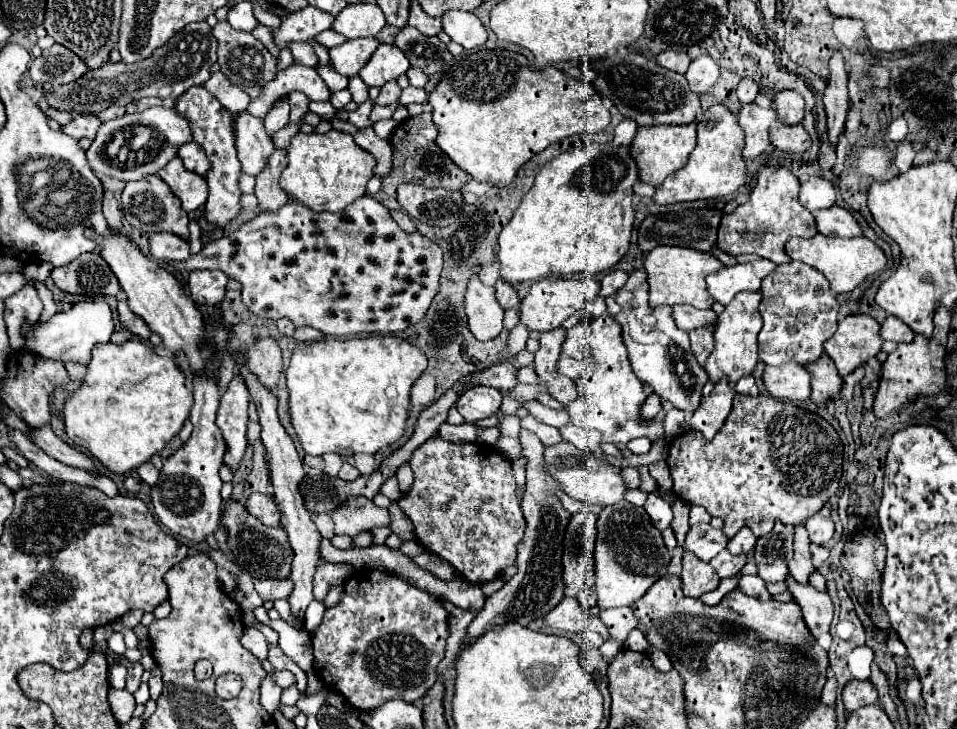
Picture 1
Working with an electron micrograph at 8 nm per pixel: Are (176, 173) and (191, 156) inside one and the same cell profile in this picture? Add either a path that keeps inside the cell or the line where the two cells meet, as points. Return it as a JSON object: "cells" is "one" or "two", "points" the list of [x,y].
{"cells":"two","points":[[178,155],[190,172],[194,172],[194,174],[198,174],[198,176],[206,179]]}

